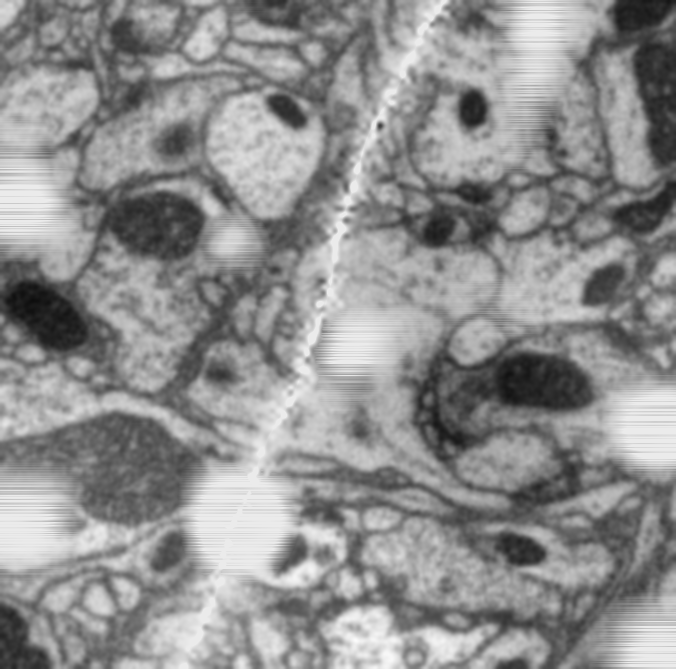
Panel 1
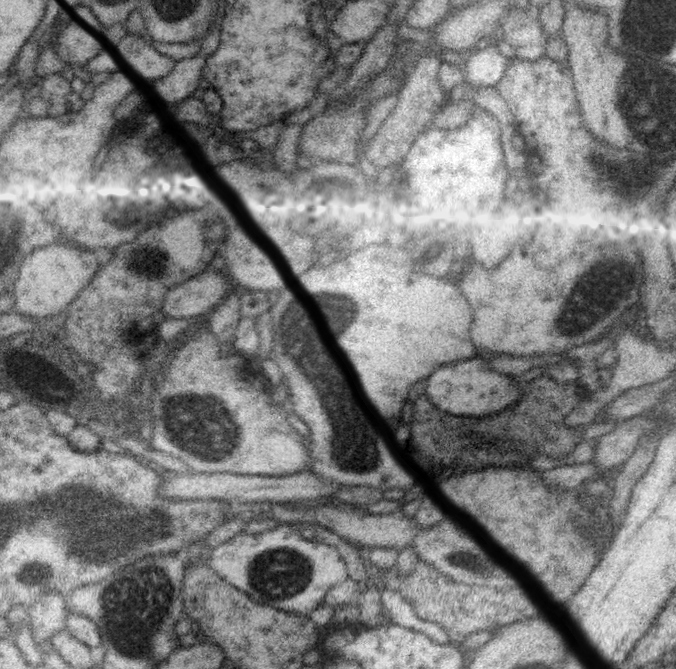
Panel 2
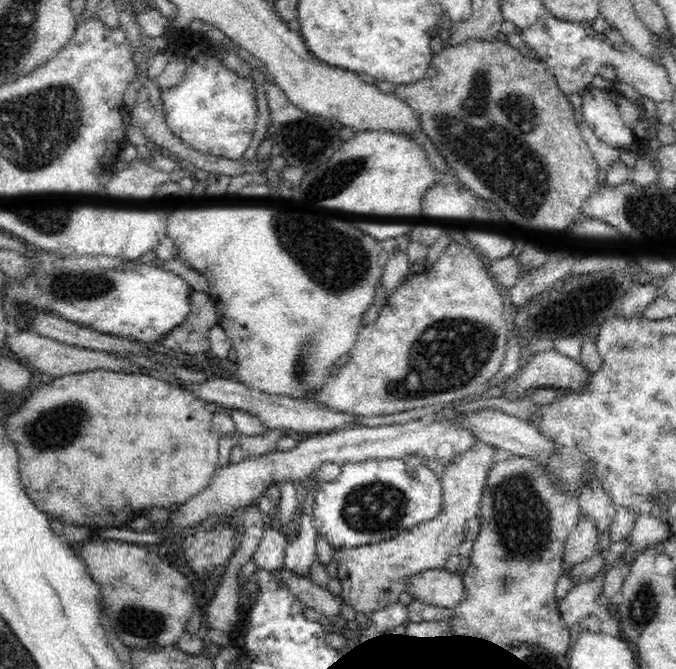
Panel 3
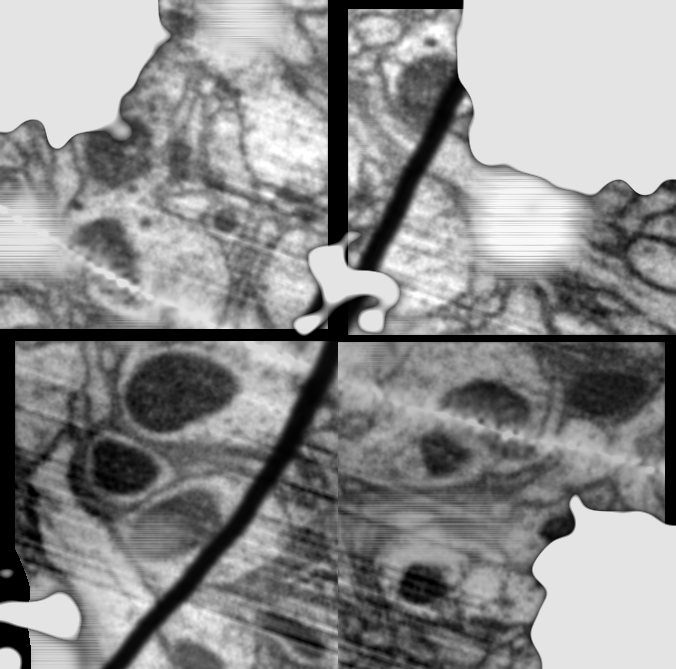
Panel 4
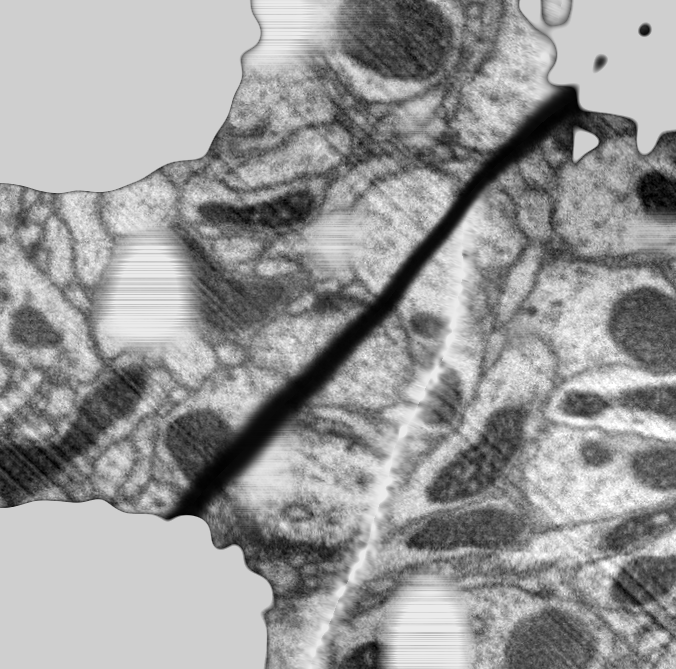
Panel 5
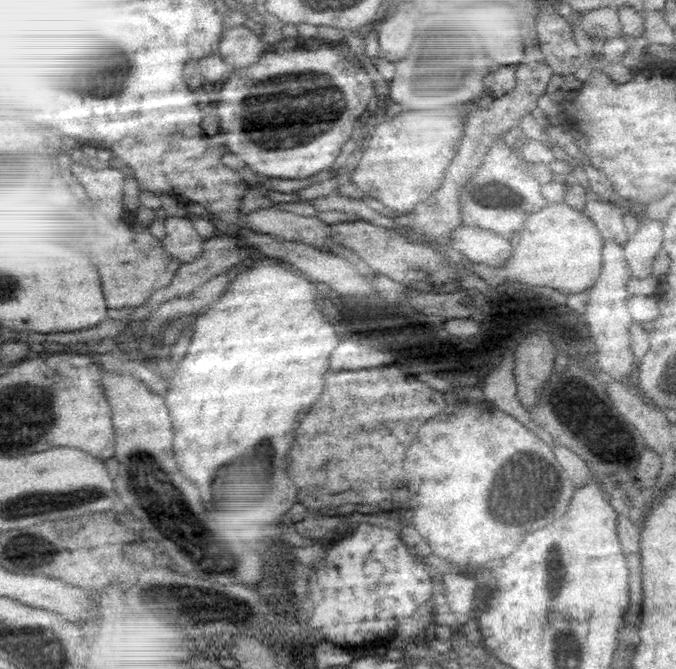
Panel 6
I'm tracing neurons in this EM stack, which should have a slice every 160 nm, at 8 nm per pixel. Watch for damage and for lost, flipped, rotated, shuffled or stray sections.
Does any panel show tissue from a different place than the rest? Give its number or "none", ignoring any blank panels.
none

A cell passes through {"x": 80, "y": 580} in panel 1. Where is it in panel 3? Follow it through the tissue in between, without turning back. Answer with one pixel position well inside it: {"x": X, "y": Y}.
{"x": 594, "y": 503}

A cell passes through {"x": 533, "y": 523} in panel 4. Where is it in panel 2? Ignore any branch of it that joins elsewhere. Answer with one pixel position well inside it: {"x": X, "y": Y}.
{"x": 271, "y": 646}

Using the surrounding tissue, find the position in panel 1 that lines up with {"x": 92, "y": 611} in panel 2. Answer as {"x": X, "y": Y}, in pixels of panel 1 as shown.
{"x": 118, "y": 555}

